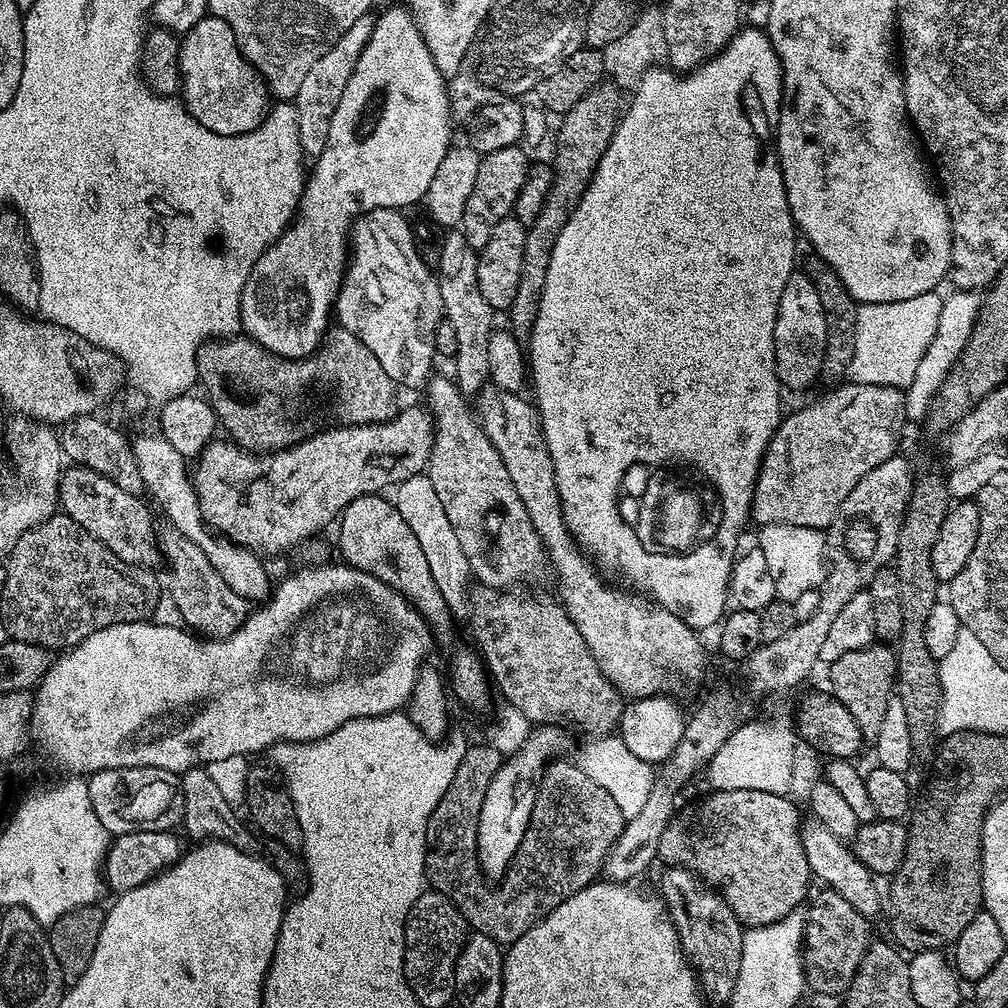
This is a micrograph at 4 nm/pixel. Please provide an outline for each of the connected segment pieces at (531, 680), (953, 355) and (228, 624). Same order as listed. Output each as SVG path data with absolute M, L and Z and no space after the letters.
M481 590L471 595L466 620L472 623L475 647L486 665L487 675L494 684L496 679L503 699L537 725L547 725L555 721L552 720L555 716L573 716L584 727L585 737L615 733L625 697L598 670L586 638L570 622L563 604L548 599L513 598Z
M957 289L951 291L950 294L944 299L938 318L938 328L936 328L935 334L931 338L930 346L926 348L922 360L918 362L915 378L905 389L903 413L907 419L909 417L912 420L923 421L927 417L937 390L945 380L946 374L956 363L961 350L965 348L973 326L979 319L979 307L982 302L976 292L964 292Z
M166 526L157 535L157 547L166 560L165 593L174 599L184 624L193 631L211 639L224 639L244 624L250 611L249 603L226 585L206 554L182 535L177 528Z

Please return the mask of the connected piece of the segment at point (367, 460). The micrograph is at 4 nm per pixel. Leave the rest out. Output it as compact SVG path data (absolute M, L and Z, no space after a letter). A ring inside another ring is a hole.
M424 406L408 408L403 412L404 409L391 420L381 424L350 424L328 428L325 432L313 431L296 444L289 444L287 448L281 448L278 452L260 455L246 452L239 444L227 439L213 439L199 449L198 459L202 462L202 468L194 468L191 473L192 485L196 488L204 523L209 529L231 540L233 544L249 548L264 558L274 555L275 552L286 551L291 544L300 544L303 540L310 539L323 524L328 524L331 520L333 523L354 498L383 493L383 488L391 489L412 475L418 475L427 469L434 442L434 417ZM248 466L252 476L258 476L258 470L266 470L262 472L264 478L260 480L264 480L264 486L270 488L270 500L252 500L252 508L244 508L244 502L234 502L238 506L232 506L232 502L228 500L234 496L234 492L244 494Z

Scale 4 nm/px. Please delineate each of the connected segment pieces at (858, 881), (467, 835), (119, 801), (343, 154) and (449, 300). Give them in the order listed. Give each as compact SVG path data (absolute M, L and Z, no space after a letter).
M823 822L811 823L805 823L800 830L800 841L806 854L809 873L815 879L817 876L822 882L821 885L842 894L842 898L846 898L846 902L850 902L850 906L854 906L854 910L858 910L858 914L869 918L875 918L879 912L881 915L882 892L881 889L880 892L876 889L878 880L874 873L855 856L853 849L845 841L830 834L830 830Z
M473 743L466 754L462 754L462 762L458 762L458 770L454 770L454 779L446 786L446 794L442 794L426 822L424 879L431 891L450 898L472 932L480 932L480 924L476 924L472 916L480 916L488 904L500 904L500 900L496 900L496 887L486 879L476 857L476 831L486 786L490 786L490 778L500 769L501 763L501 753L490 743Z
M111 768L93 772L87 777L86 785L90 806L109 834L142 830L166 832L181 823L184 799L180 796L180 782L175 772L161 768Z
M404 6L386 9L380 17L375 17L370 42L366 42L366 46L358 58L358 62L350 74L350 80L346 82L346 88L342 90L342 98L338 98L338 106L334 106L326 146L322 150L322 154L315 157L313 164L316 165L313 166L312 173L310 171L307 173L304 181L304 191L300 193L300 202L294 213L294 219L291 221L290 226L281 233L280 237L263 252L258 258L258 262L254 262L254 266L242 286L240 294L240 328L243 335L247 336L249 340L258 341L263 348L273 352L275 356L284 356L288 360L302 360L306 356L311 356L320 347L324 339L324 333L330 327L328 316L330 320L330 313L333 311L336 302L336 292L340 289L340 281L344 278L344 270L350 259L350 233L356 217L364 212L378 210L379 208L408 210L411 204L416 204L419 200L421 203L427 197L430 181L434 179L434 173L442 163L442 158L446 158L449 148L454 143L452 127L454 127L454 121L452 112L448 109L446 78L438 70L434 58L430 58L430 50L418 30L418 26L412 21L412 13Z
M452 230L447 233L444 245L440 248L440 257L434 263L434 275L444 303L443 319L454 326L455 337L458 338L458 350L454 359L456 373L454 379L465 397L475 397L476 393L489 383L488 339L494 325L494 310L482 298L482 290L478 290L478 252L466 242L463 231Z

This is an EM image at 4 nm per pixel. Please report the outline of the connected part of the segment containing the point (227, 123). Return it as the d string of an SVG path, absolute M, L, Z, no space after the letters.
M206 15L180 40L180 90L182 107L195 123L214 134L241 136L252 132L270 111L270 93L264 79L238 50L230 26L222 18Z

